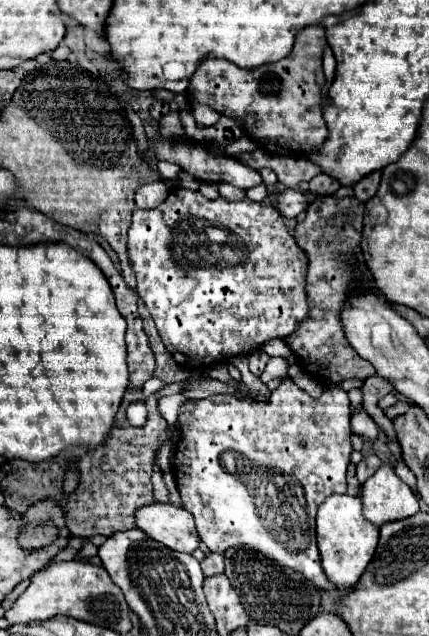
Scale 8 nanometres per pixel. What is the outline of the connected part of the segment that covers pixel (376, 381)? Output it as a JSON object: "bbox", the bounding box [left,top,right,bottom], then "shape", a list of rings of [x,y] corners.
{"bbox":[362,375,397,441],"shape":[[[380,375],[368,377],[364,381],[364,385],[362,385],[364,409],[366,409],[368,415],[374,419],[385,435],[389,439],[396,441],[397,437],[392,421],[385,416],[381,408],[378,408],[378,399],[384,397],[384,395],[388,395],[388,393],[392,393],[392,391],[394,391],[392,383],[388,379],[380,377]]]}

